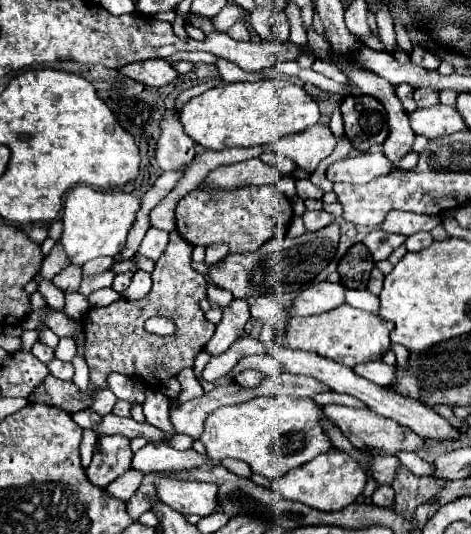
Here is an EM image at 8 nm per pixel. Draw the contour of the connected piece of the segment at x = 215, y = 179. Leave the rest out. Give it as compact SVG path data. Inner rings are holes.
M260 158L244 160L238 164L228 164L212 170L208 178L204 180L202 188L236 188L236 186L262 186L262 184L274 184L284 174L272 166L262 164Z

